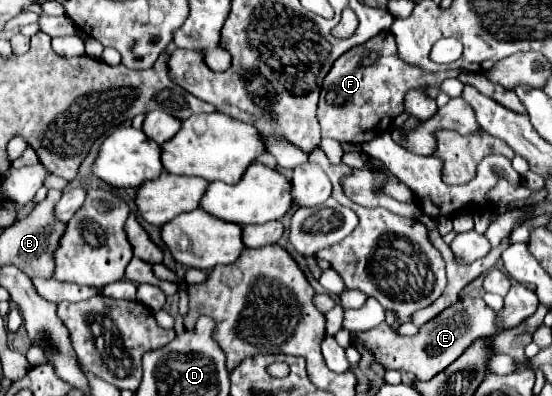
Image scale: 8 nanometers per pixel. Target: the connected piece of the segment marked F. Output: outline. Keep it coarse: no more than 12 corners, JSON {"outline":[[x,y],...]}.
{"outline":[[379,32],[335,60],[321,136],[363,144],[403,114],[411,88],[473,84],[527,114],[513,90],[463,70],[423,72]]}

